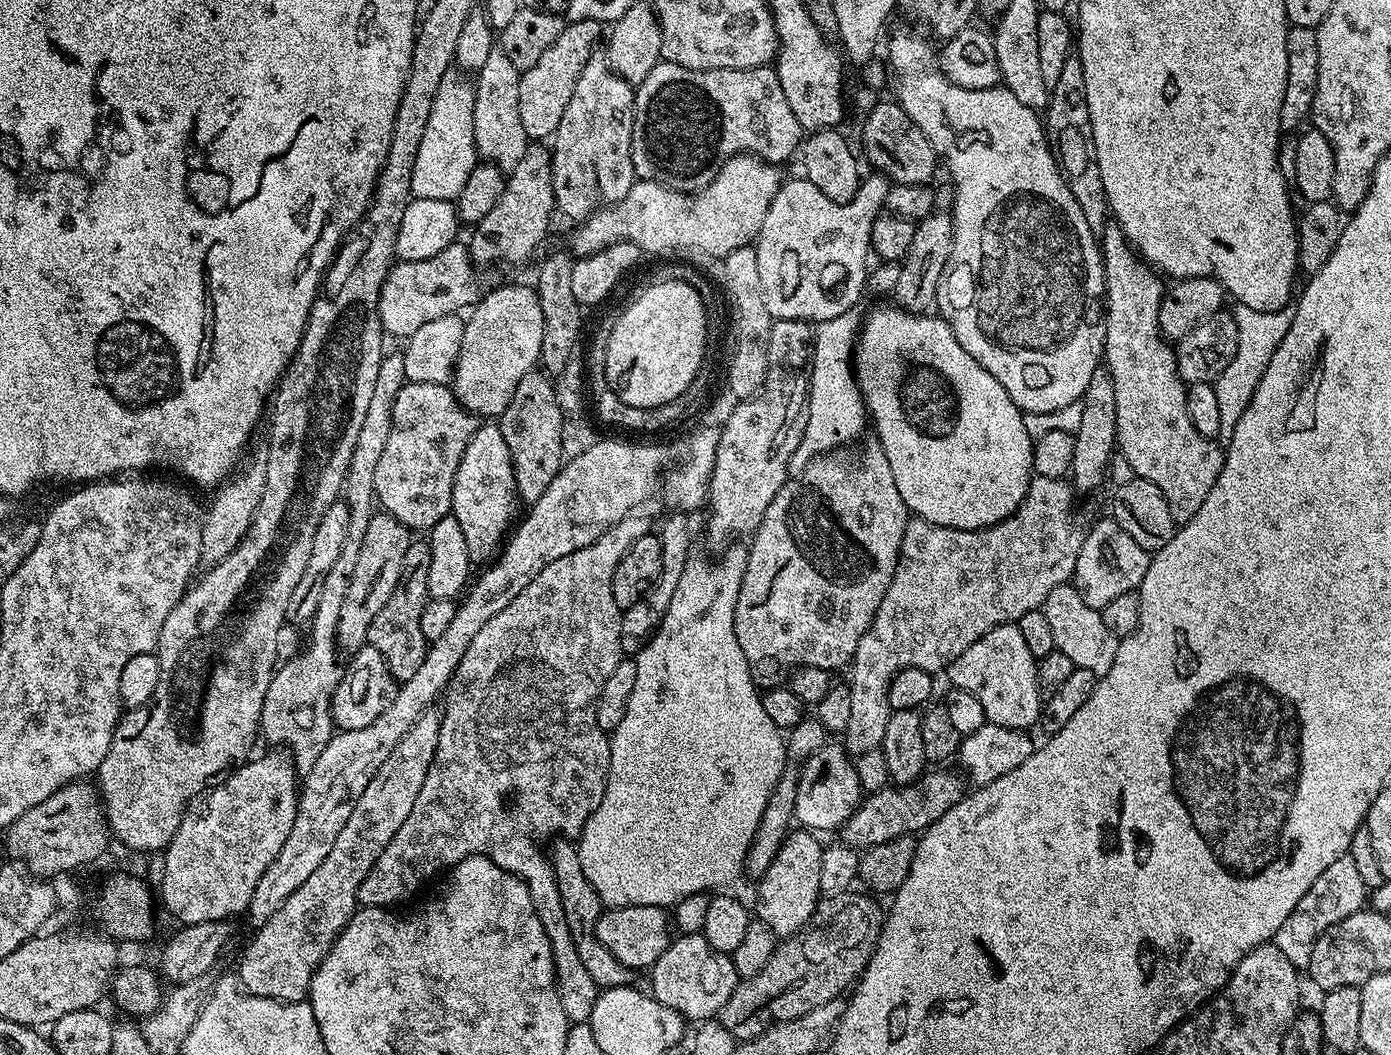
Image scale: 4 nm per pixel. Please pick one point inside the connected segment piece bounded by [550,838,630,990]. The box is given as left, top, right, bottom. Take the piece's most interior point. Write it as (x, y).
(582, 903)

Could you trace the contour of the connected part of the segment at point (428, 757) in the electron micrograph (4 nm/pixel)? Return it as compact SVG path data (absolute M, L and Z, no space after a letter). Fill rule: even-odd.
M436 710L424 712L418 722L394 746L390 758L378 766L378 774L366 782L366 790L354 802L346 826L338 833L338 839L326 854L326 862L286 898L286 903L274 913L266 926L255 929L252 941L240 960L239 987L250 996L261 996L271 1000L300 1002L308 995L308 987L316 968L324 961L326 954L342 929L356 913L358 901L356 892L361 882L370 874L374 862L382 850L392 841L394 834L410 818L414 802L426 782L428 770L438 750L441 713Z

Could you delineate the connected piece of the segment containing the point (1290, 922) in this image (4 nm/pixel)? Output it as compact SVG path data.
M1347 855L1338 858L1338 862L1326 866L1326 870L1322 870L1322 874L1314 878L1314 886L1310 886L1310 890L1302 894L1302 902L1298 902L1294 910L1290 910L1290 918L1286 918L1282 926L1278 926L1274 943L1298 970L1307 969L1310 954L1314 954L1314 942L1318 942L1320 935L1330 930L1330 926L1342 922L1342 918L1361 911L1365 904L1366 889L1352 857Z

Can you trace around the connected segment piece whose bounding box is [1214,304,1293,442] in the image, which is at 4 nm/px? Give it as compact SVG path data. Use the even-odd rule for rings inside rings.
M1236 304L1232 317L1238 326L1238 350L1234 350L1234 358L1230 358L1230 366L1218 374L1214 382L1218 394L1218 407L1222 430L1221 441L1227 442L1234 434L1234 426L1238 426L1242 414L1246 414L1246 406L1254 398L1254 390L1258 390L1258 382L1262 382L1262 374L1266 374L1266 366L1270 366L1270 358L1274 358L1274 350L1286 338L1286 330L1290 330L1293 309L1291 307L1278 310L1254 309L1245 304Z

